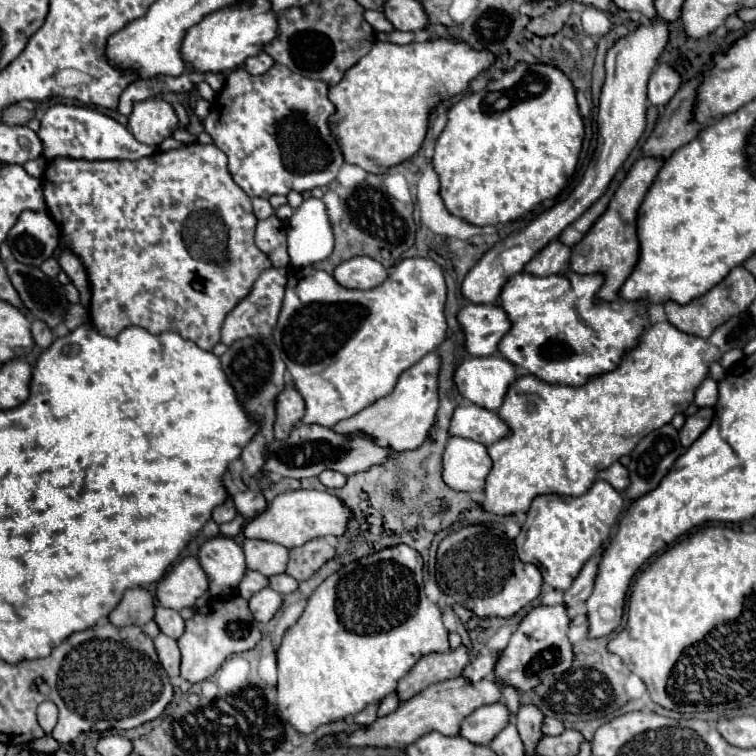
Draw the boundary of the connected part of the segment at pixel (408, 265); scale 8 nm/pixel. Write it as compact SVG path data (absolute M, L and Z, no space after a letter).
M425 257L403 259L379 287L369 291L345 289L323 269L303 267L291 271L273 339L287 369L299 371L299 393L305 399L305 417L301 421L335 427L339 421L353 417L389 395L405 369L443 343L447 333L445 301L447 287L443 270L433 259Z

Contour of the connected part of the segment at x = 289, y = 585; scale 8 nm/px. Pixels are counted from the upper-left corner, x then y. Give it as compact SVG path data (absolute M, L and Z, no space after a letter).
M285 573L275 575L275 577L271 577L269 581L271 581L269 587L275 589L275 591L279 591L279 593L283 593L283 595L285 595L285 593L293 593L293 591L299 587L299 581L293 579L291 575L285 575Z

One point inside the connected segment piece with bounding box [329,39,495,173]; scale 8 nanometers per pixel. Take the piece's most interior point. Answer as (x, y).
(383, 104)

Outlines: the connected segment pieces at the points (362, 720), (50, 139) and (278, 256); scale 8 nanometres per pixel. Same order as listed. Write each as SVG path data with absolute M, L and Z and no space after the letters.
M369 705L369 707L365 707L361 713L357 713L357 715L353 717L353 721L355 721L357 725L361 725L361 727L371 725L375 719L377 719L377 705Z
M53 105L41 117L39 139L45 147L45 159L55 157L71 157L71 159L141 159L145 155L153 155L157 147L139 143L129 129L125 129L115 119L87 107L75 105Z
M271 215L269 219L263 219L263 221L257 223L255 243L269 257L273 267L287 267L289 265L287 227L275 215Z

